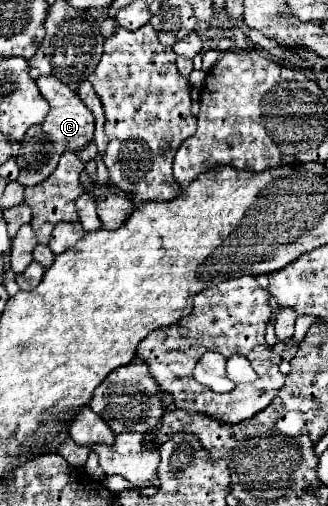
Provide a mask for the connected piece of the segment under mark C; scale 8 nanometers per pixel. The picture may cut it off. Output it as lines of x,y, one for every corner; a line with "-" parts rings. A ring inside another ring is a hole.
40,76
36,84
40,86
42,96
48,100
50,112
44,118
44,122
38,126
32,126
30,132
26,132
24,140
20,142
20,154
16,158
16,164
20,168
18,184
22,186
40,184
54,172
62,152
78,152
94,140
94,116
82,104
80,96
68,88
68,84
60,82
54,76

